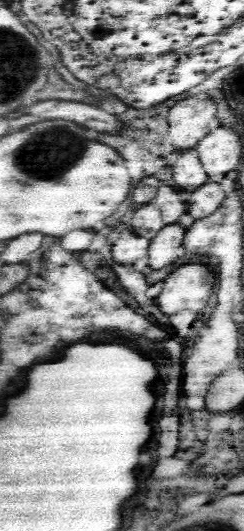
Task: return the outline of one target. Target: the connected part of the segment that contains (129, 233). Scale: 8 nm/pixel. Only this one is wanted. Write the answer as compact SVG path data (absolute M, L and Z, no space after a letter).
M125 229L119 233L119 239L111 247L113 259L123 265L135 265L135 263L143 265L141 259L149 255L149 245L151 245L149 239L137 235L133 229Z

